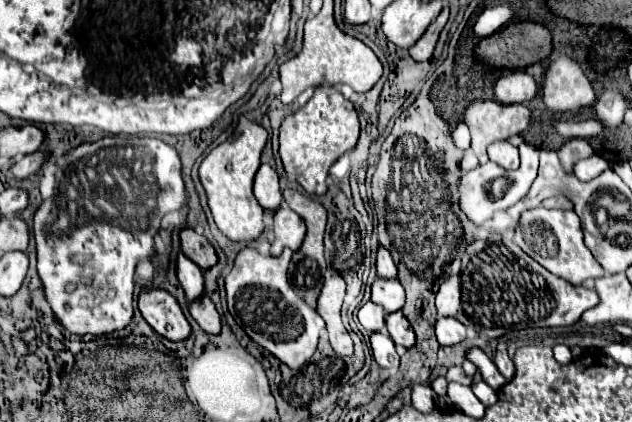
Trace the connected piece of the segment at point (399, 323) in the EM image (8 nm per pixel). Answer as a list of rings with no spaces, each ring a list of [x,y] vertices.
[[[402,309],[386,315],[386,327],[388,327],[388,333],[394,339],[394,343],[404,345],[404,347],[412,347],[414,345],[416,339],[414,339],[412,325],[406,319],[406,315],[402,313]]]

